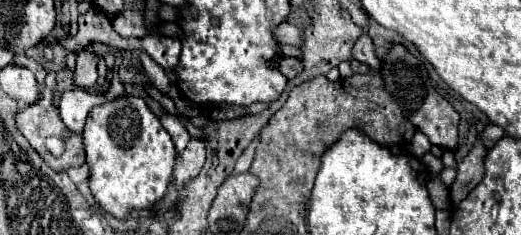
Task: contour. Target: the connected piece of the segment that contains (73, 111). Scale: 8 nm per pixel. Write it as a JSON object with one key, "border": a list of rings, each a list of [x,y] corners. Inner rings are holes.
{"border":[[[115,81],[109,91],[105,95],[99,95],[99,93],[89,93],[89,91],[77,91],[75,87],[65,91],[61,95],[61,103],[59,103],[59,113],[61,113],[61,119],[65,123],[65,127],[71,131],[71,133],[83,133],[85,129],[85,123],[89,119],[89,113],[93,107],[97,105],[105,105],[105,103],[111,103],[111,101],[117,101],[121,97],[125,97],[125,89],[119,81]]]}

